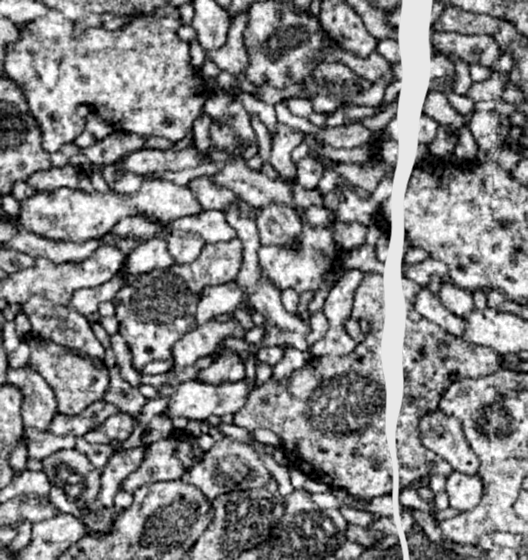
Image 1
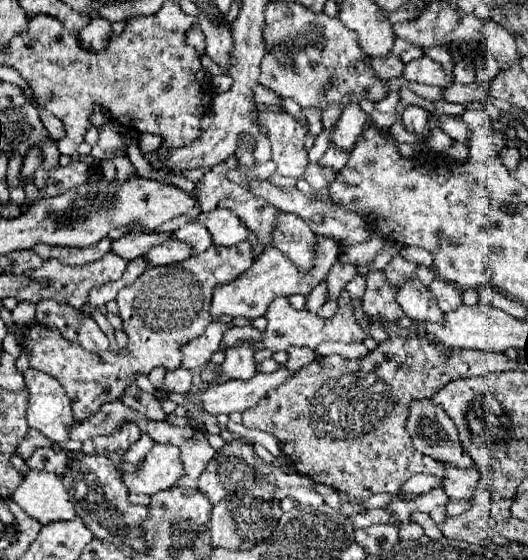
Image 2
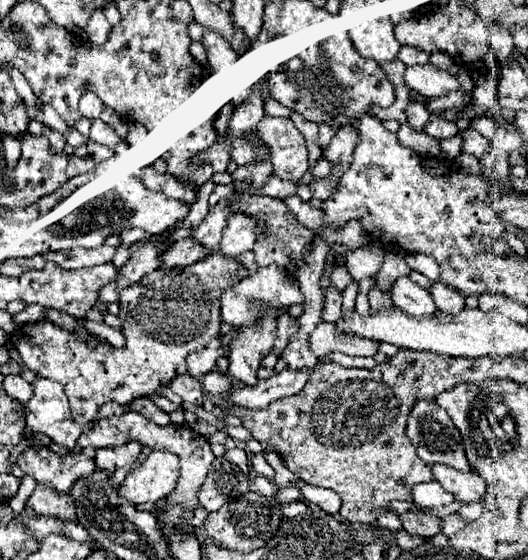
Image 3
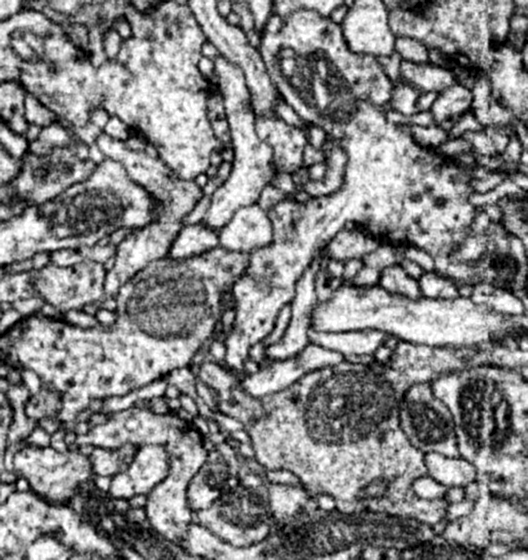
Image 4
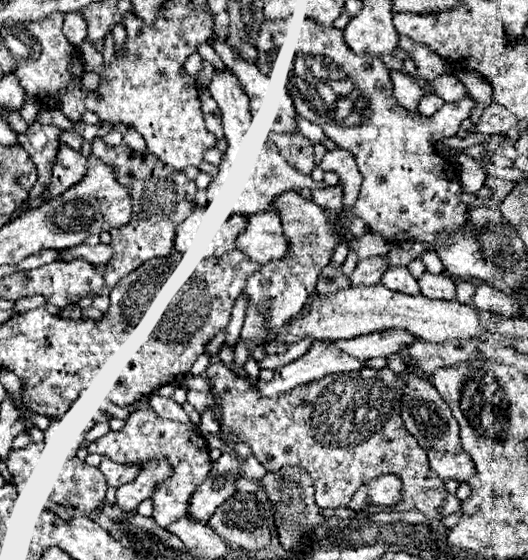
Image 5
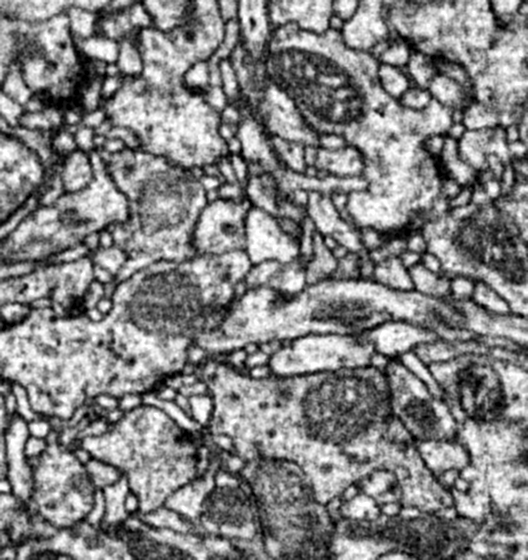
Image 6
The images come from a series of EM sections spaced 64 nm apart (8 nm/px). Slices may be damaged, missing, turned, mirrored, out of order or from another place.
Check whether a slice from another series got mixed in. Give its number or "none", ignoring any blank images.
none

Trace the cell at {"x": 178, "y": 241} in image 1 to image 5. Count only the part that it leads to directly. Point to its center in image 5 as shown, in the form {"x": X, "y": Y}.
{"x": 263, "y": 173}

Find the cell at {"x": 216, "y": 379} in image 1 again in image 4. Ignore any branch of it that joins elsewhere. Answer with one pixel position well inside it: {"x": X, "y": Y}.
{"x": 404, "y": 194}

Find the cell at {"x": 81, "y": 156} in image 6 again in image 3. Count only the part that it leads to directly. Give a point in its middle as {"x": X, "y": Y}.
{"x": 41, "y": 171}

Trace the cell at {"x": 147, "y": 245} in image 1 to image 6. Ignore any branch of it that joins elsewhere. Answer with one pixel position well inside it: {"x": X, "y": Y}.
{"x": 220, "y": 227}

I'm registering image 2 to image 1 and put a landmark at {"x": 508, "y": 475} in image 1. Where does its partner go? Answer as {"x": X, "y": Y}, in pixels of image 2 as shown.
{"x": 506, "y": 475}

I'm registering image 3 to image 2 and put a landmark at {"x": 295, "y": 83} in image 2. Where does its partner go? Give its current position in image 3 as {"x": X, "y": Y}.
{"x": 299, "y": 90}

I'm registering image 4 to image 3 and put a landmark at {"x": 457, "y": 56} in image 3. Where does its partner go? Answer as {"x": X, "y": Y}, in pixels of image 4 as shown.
{"x": 453, "y": 50}

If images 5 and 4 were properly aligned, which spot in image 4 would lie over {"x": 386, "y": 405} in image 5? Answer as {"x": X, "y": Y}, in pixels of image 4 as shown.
{"x": 380, "y": 402}

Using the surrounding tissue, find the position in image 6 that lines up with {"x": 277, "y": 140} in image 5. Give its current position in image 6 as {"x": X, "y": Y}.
{"x": 270, "y": 136}

